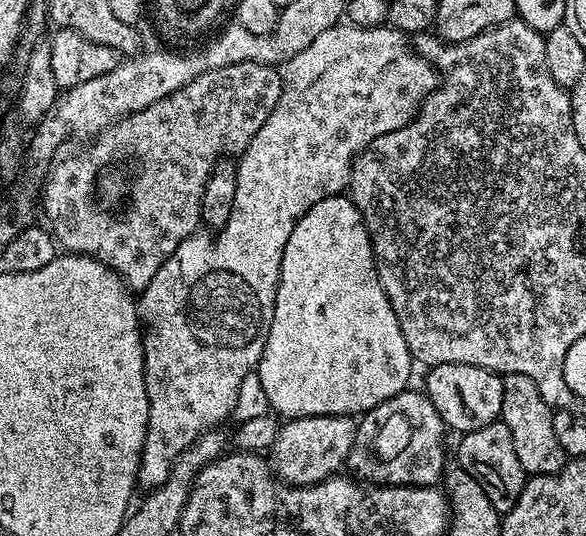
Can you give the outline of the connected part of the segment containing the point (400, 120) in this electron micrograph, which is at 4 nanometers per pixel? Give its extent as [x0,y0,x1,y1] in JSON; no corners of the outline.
[137,23,441,491]

